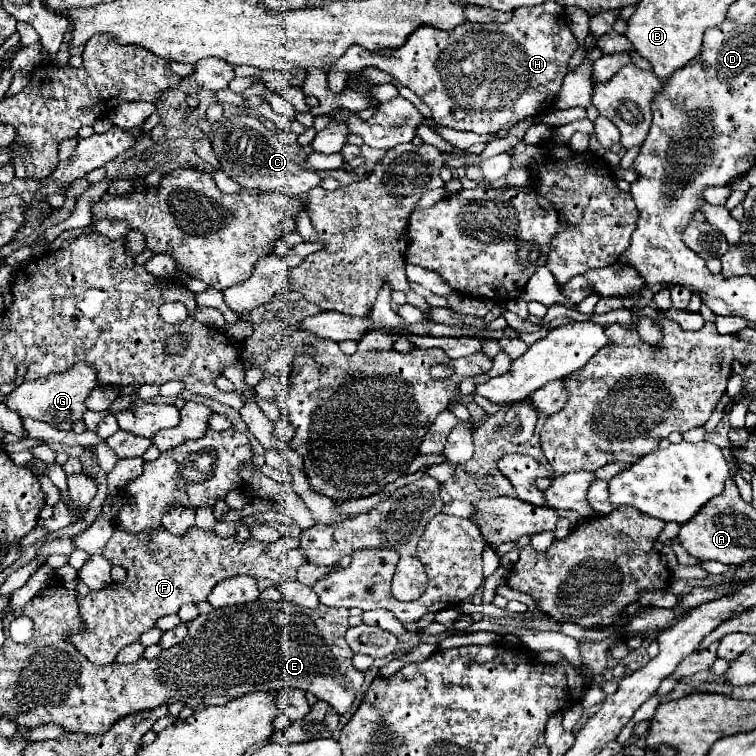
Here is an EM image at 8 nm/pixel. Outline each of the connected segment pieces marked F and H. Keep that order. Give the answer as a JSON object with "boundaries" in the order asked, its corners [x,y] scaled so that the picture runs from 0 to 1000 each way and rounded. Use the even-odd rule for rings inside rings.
{"boundaries":[[[[261,696],[250,701],[242,712],[234,712],[224,706],[218,698],[213,701],[200,701],[189,706],[168,706],[152,698],[147,714],[142,717],[136,734],[147,741],[148,747],[157,747],[168,754],[168,767],[163,772],[144,772],[134,780],[118,783],[115,788],[104,788],[104,804],[107,804],[107,817],[115,825],[118,836],[110,839],[94,839],[91,849],[102,854],[107,865],[112,865],[120,876],[126,878],[147,878],[157,860],[173,849],[181,849],[181,844],[200,833],[205,828],[205,820],[221,812],[234,812],[234,807],[242,799],[261,799],[274,791],[274,786],[298,765],[306,762],[332,762],[332,765],[356,765],[361,770],[369,767],[372,762],[372,738],[382,725],[388,725],[393,717],[388,712],[369,712],[366,717],[343,717],[335,709],[329,709],[324,717],[316,717],[313,709],[306,712],[292,712],[284,704],[271,704]]],[[[721,3],[716,8],[684,11],[679,24],[668,32],[610,32],[599,40],[573,40],[573,34],[554,34],[530,66],[517,74],[501,74],[485,69],[478,61],[464,61],[438,90],[475,95],[483,85],[499,87],[501,93],[517,98],[525,108],[546,119],[570,146],[578,164],[602,172],[623,172],[631,177],[652,177],[660,169],[676,169],[681,161],[697,153],[718,153],[729,138],[737,132],[745,103],[753,90],[753,79],[766,63],[763,50],[747,32],[747,11],[734,3]]]]}

